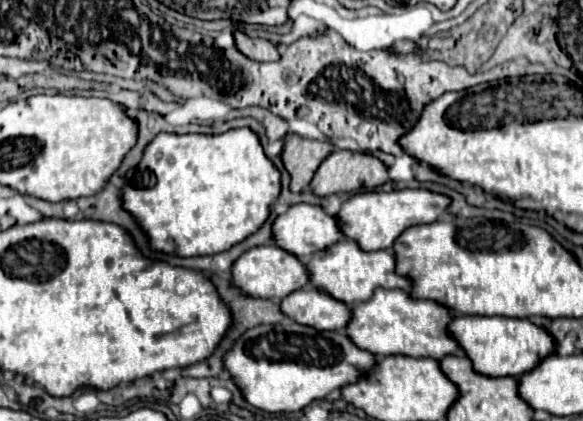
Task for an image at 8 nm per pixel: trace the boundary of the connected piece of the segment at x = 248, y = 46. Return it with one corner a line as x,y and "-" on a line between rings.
240,30
234,32
234,40
236,40
236,48
242,54
246,54
248,58
252,58
252,60
258,60
258,62
280,60
278,50
268,40
252,40
244,32
240,32

